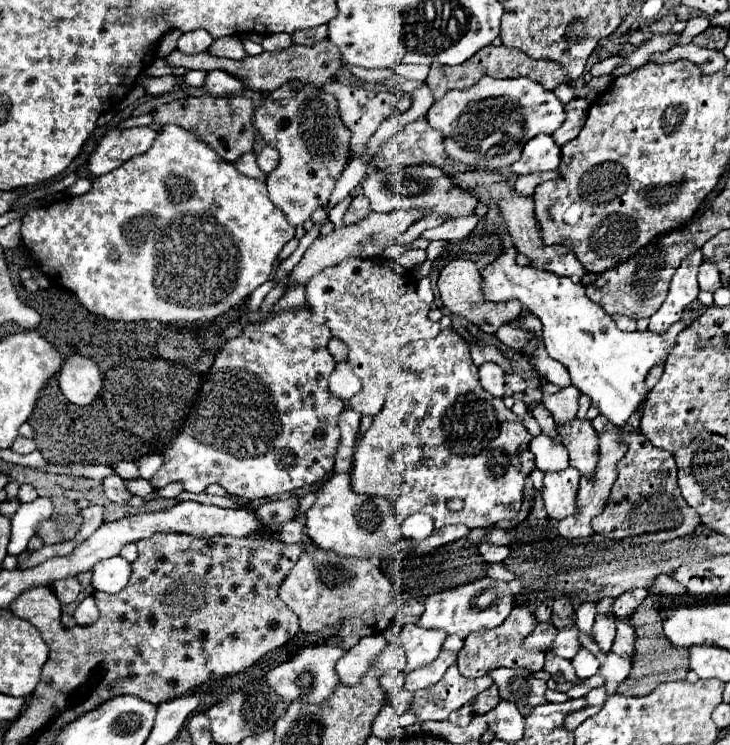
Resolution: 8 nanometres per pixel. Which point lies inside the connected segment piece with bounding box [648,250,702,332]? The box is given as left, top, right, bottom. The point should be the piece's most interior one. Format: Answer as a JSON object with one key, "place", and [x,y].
{"place":[684,287]}

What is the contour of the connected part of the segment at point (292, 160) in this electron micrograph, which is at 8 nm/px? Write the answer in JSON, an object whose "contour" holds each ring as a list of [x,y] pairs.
{"contour":[[[292,80],[280,86],[278,90],[266,94],[262,104],[254,112],[254,126],[258,128],[260,136],[268,142],[268,146],[280,152],[280,162],[276,170],[272,170],[272,174],[268,174],[266,178],[270,200],[284,212],[292,226],[300,228],[306,220],[310,220],[316,208],[324,206],[330,200],[334,184],[342,176],[350,158],[352,132],[348,132],[348,126],[344,126],[344,122],[340,122],[340,112],[336,108],[334,94],[328,94],[314,84],[302,84],[298,80]]]}

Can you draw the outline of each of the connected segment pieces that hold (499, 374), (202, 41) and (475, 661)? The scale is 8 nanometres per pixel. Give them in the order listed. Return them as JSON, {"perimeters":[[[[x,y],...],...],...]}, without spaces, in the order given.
{"perimeters":[[[[484,362],[482,366],[478,366],[478,376],[480,376],[480,384],[484,390],[488,390],[492,396],[502,398],[502,394],[504,394],[504,370],[500,366],[496,366],[494,362]]],[[[192,30],[180,36],[178,40],[178,50],[184,54],[198,54],[206,52],[212,46],[214,38],[206,30]]],[[[514,608],[512,614],[508,616],[508,622],[504,622],[504,626],[498,626],[496,630],[482,630],[476,634],[470,634],[464,640],[462,650],[458,652],[458,670],[464,676],[470,678],[478,678],[484,676],[496,668],[526,668],[526,670],[542,670],[544,668],[544,652],[542,650],[524,650],[520,646],[522,638],[527,636],[534,630],[536,626],[536,618],[532,614],[532,610],[528,608]]]]}

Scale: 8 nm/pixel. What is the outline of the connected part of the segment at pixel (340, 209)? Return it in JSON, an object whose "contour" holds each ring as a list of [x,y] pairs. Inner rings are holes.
{"contour":[[[346,196],[346,198],[344,198],[344,202],[336,204],[336,206],[330,210],[328,218],[330,218],[330,222],[334,224],[334,228],[340,228],[340,226],[342,226],[342,216],[344,216],[344,212],[348,210],[348,206],[350,206],[350,200],[352,200],[352,196]]]}

